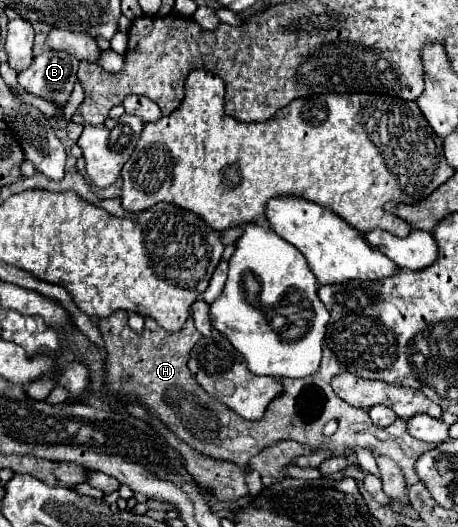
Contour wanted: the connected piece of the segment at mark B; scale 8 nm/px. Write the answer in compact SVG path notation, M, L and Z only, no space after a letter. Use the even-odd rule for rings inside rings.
M43 52L33 58L33 64L19 72L19 86L39 98L45 98L55 106L55 122L61 130L67 128L65 106L77 82L79 60L67 52Z

